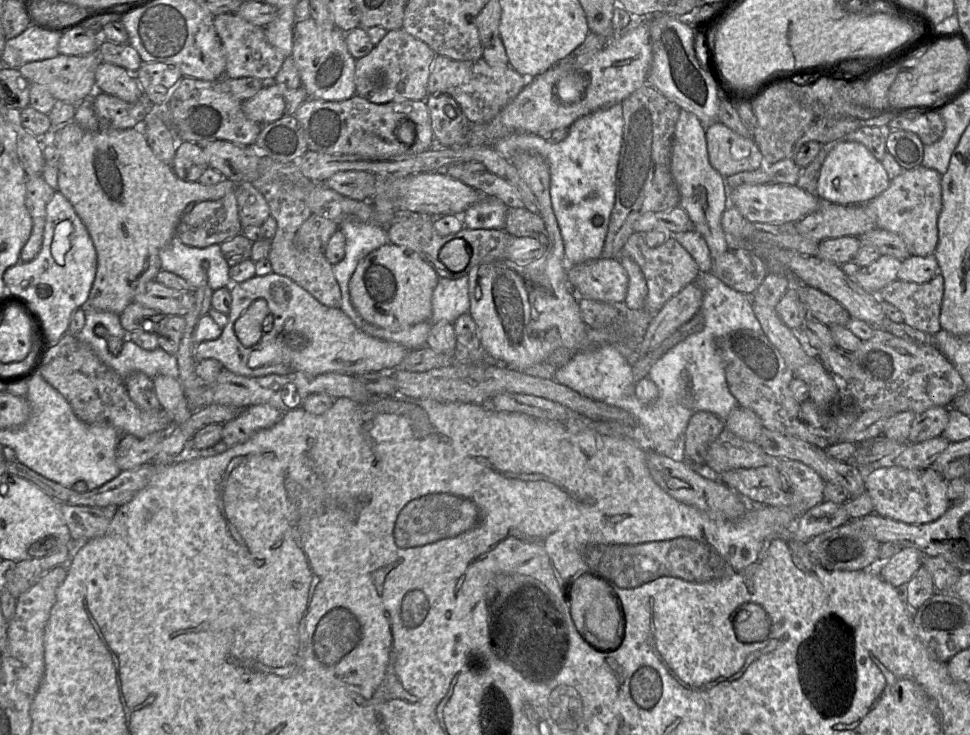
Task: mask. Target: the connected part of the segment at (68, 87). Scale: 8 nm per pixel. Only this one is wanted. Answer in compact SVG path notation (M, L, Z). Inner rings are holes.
M98 47L98 50L95 52L81 56L59 54L55 58L28 62L21 66L19 71L29 83L43 86L55 100L77 105L93 90L95 85L95 72L101 63L102 58Z

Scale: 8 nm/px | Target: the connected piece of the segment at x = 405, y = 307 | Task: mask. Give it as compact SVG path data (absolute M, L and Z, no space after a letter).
M388 243L358 263L349 283L350 298L355 310L368 323L390 331L401 331L429 320L432 296L439 278L434 268L418 253Z

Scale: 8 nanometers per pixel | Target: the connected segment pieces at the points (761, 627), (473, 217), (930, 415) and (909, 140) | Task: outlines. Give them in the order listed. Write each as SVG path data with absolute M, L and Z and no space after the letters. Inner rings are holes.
M758 605L743 606L735 616L734 631L744 643L763 641L769 633L771 617Z
M486 196L470 206L461 216L464 227L470 229L503 230L508 207L498 198Z
M933 407L916 414L907 442L909 444L920 443L941 435L947 426L949 412L949 407Z
M887 128L886 149L905 170L922 164L924 144L920 138L909 131Z

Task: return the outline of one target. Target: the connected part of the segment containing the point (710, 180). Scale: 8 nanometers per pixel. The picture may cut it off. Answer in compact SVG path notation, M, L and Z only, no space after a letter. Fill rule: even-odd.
M680 110L671 146L670 169L680 192L679 206L688 214L694 229L707 242L713 260L730 249L730 238L722 228L722 216L729 205L726 178L710 162L706 143L706 127L692 113Z

